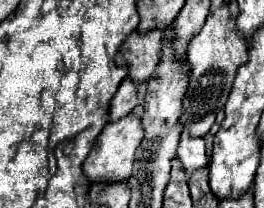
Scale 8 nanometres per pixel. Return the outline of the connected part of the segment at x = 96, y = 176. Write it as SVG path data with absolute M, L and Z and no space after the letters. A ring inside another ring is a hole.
M129 114L115 124L107 124L101 134L95 138L95 144L89 152L89 158L83 162L83 174L89 178L91 184L95 182L111 182L111 180L127 180L133 172L133 162L135 162L135 150L143 140L143 126L141 120L135 114Z

